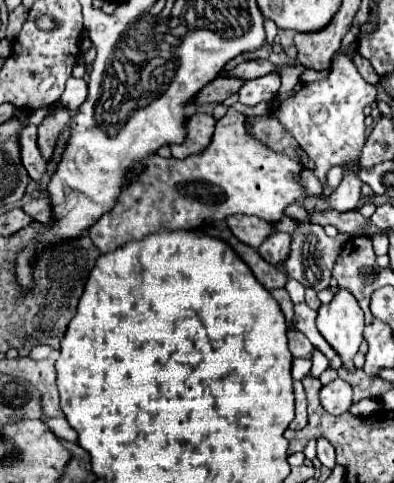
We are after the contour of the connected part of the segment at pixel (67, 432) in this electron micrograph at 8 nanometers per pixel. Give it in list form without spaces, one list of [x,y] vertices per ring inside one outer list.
[[[47,417],[45,425],[49,425],[49,429],[53,429],[53,433],[57,437],[63,437],[63,439],[67,439],[71,443],[77,443],[77,433],[69,427],[67,419],[63,419],[63,417]]]

